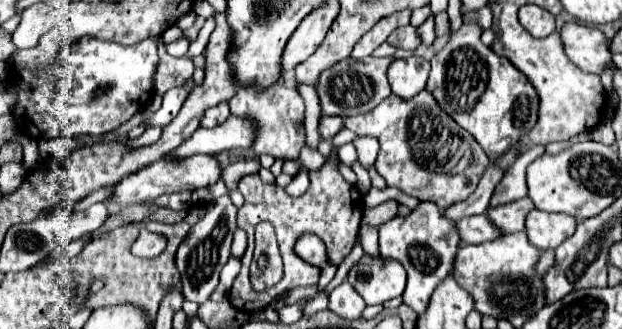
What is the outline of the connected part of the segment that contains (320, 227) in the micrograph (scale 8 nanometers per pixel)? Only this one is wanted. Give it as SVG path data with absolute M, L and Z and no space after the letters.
M332 151L328 155L328 161L318 171L310 173L310 187L300 197L288 195L278 185L262 183L256 173L240 179L238 191L244 195L244 205L238 209L238 225L248 233L248 249L246 249L244 259L242 259L242 271L238 273L238 277L234 279L234 285L230 289L230 303L236 309L254 311L254 309L260 309L260 305L264 303L264 297L260 297L260 293L254 291L254 287L250 283L249 273L254 254L254 227L260 221L274 223L279 250L282 253L282 259L284 259L284 275L282 275L280 283L268 289L270 291L270 301L274 301L276 297L280 297L282 293L286 293L294 287L306 287L306 285L312 285L312 283L318 281L318 275L320 275L318 269L308 265L306 261L302 261L294 251L294 245L296 245L300 235L314 233L314 235L320 237L326 243L328 259L334 265L340 265L344 261L344 257L354 249L354 243L358 239L360 221L362 221L362 195L358 193L358 189L354 185L350 185L340 175L338 163L340 163L338 153Z

